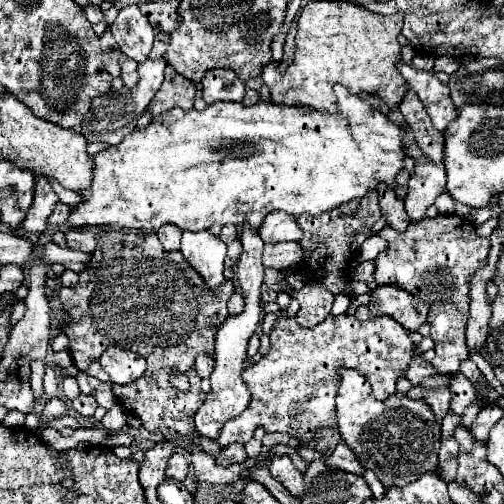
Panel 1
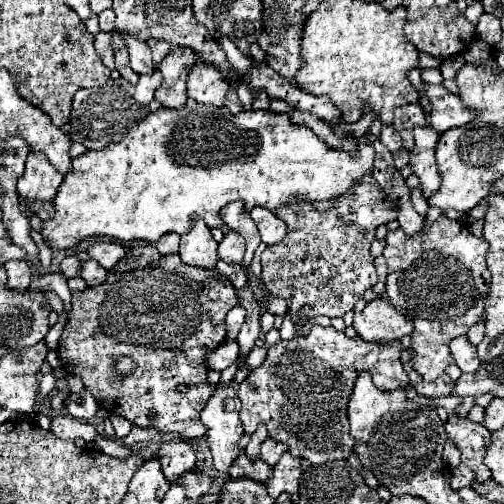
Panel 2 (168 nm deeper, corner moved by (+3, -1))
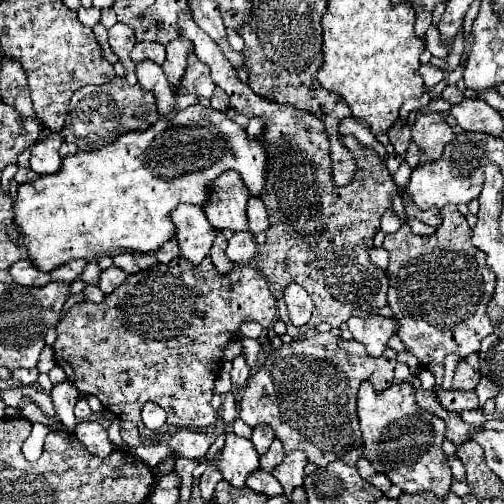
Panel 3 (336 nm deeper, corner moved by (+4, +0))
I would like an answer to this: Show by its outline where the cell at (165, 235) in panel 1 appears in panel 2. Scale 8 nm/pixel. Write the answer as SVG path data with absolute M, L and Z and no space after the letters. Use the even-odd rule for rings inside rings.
M165 234L163 238L159 238L155 248L159 250L159 254L173 254L173 252L177 252L179 250L179 234Z

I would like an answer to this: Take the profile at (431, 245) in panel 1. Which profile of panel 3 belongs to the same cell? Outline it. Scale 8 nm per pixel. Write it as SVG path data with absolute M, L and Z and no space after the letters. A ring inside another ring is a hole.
M446 205L446 209L442 209L442 225L434 235L414 235L404 223L400 231L386 235L382 245L390 253L390 265L386 269L390 277L388 305L392 307L398 321L396 335L402 339L406 349L418 357L422 367L436 373L436 386L442 384L446 355L458 353L466 357L470 353L478 353L482 339L494 331L494 323L486 313L486 305L494 293L494 271L486 265L486 253L478 251L470 239L472 231L466 223L466 217L458 211L456 205Z

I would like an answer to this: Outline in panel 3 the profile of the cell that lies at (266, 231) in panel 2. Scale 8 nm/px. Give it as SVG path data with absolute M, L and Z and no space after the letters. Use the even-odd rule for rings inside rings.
M250 197L250 199L248 199L246 215L248 215L248 229L250 229L250 233L256 235L256 233L260 233L260 231L268 231L268 229L270 229L264 203L262 203L258 197Z

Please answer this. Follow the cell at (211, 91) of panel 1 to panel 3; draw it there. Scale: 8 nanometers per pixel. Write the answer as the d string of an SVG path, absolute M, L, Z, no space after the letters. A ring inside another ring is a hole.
M196 55L188 57L188 65L186 65L186 73L182 77L182 81L176 87L176 93L194 93L200 97L210 99L214 93L214 81L210 79L210 67L204 65L202 61L198 61Z

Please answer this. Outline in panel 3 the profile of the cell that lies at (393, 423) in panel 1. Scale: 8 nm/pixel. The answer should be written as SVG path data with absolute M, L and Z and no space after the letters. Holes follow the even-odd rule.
M368 381L362 383L358 391L358 417L364 435L364 457L378 473L384 473L404 493L432 491L444 497L450 491L452 473L440 447L446 425L416 403L412 383L394 383L384 393L376 393Z

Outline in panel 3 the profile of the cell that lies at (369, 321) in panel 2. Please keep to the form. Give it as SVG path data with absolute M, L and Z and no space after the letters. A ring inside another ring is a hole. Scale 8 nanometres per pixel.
M380 315L368 319L350 317L348 329L354 335L354 339L366 347L370 357L380 357L386 351L388 339L398 331L398 323L396 319L386 319Z

